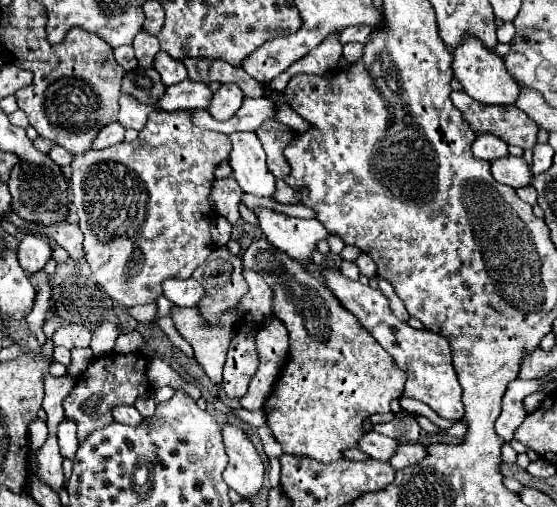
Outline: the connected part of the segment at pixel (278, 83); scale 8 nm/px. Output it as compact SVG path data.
M332 32L332 36L326 36L326 40L312 52L308 52L302 60L296 60L286 72L276 76L268 86L282 92L292 76L298 72L310 72L310 74L324 74L330 70L336 70L342 60L342 44L338 40L340 32Z

